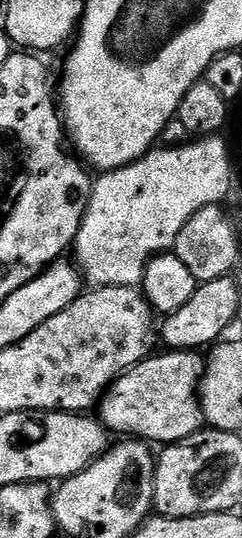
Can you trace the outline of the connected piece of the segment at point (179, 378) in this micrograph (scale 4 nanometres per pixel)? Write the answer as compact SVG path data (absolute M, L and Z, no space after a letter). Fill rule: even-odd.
M171 349L165 350L161 353L153 353L144 359L138 365L134 365L128 372L122 377L118 377L115 383L108 388L104 393L104 398L100 400L98 404L98 418L105 427L108 428L109 432L115 433L116 431L120 434L120 437L135 437L141 441L147 441L149 444L167 445L169 443L177 443L182 441L186 437L190 437L194 433L198 433L205 426L204 422L204 411L200 408L200 380L204 378L204 364L206 362L205 356L201 354L199 350L195 351L173 351Z

